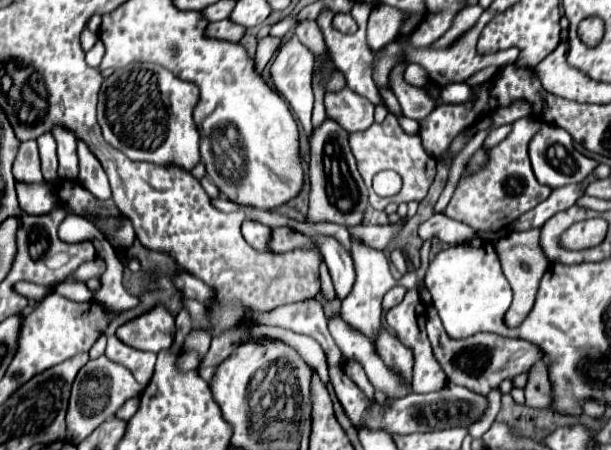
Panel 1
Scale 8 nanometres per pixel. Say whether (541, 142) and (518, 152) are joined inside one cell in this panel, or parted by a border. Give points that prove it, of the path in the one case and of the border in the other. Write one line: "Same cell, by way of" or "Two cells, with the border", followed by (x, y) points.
Two cells, with the border (542, 122), (542, 126), (530, 141), (528, 155), (536, 179), (542, 185), (547, 185), (553, 190)

